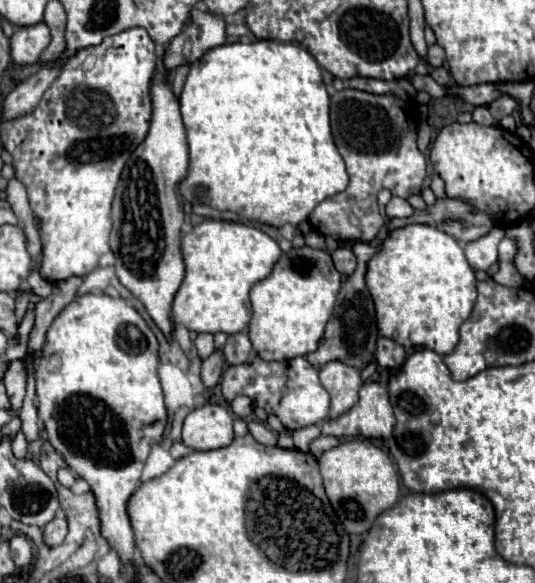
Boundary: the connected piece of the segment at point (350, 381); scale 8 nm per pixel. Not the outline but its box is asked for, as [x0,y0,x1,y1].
[320,362,362,418]

